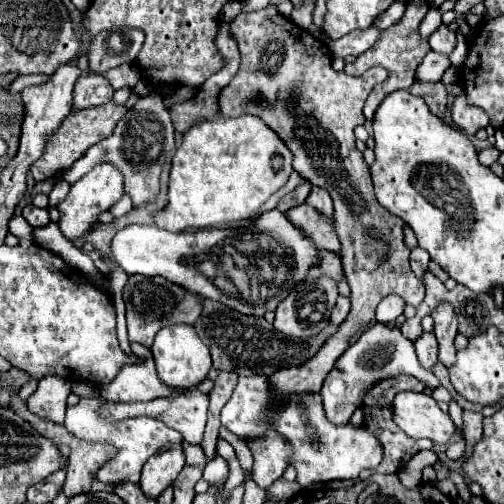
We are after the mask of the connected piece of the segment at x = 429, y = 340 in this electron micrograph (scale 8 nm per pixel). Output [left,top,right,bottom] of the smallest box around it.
[415,333,437,371]

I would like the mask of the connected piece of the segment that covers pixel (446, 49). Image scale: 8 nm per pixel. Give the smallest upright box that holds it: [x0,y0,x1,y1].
[429,25,457,55]

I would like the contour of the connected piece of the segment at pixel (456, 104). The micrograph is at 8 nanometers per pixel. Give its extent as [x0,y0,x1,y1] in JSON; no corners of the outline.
[451,93,489,137]

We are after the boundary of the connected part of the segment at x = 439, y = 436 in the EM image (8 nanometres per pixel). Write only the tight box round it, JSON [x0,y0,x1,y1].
[393,391,455,445]

